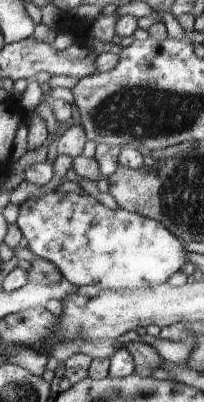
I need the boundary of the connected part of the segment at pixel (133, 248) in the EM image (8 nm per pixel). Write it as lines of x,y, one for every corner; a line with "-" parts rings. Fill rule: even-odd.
54,191
43,197
29,198
19,206
17,224
23,237
29,242
28,249
38,258
57,266
64,280
75,286
95,285
105,289
150,288
167,283
187,262
187,250
165,225
141,214
131,214
126,209
109,210
95,198

